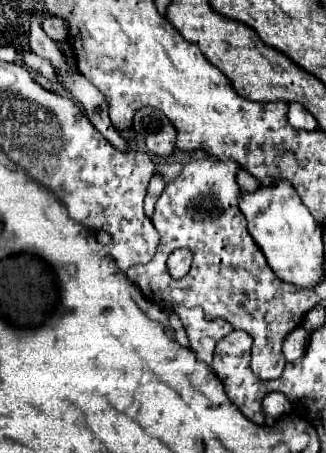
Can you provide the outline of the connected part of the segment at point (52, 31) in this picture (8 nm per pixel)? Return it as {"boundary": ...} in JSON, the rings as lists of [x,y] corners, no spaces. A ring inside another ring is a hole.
{"boundary":[[[46,17],[42,27],[50,39],[66,39],[66,35],[68,35],[66,23],[62,19],[56,19],[56,17]]]}

